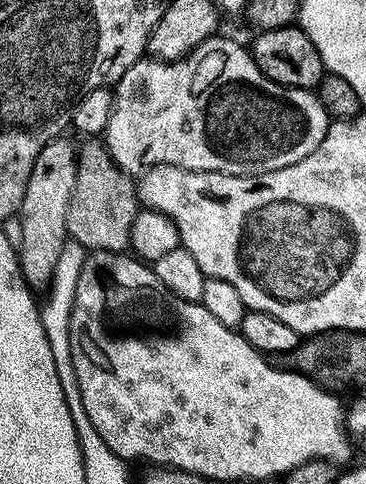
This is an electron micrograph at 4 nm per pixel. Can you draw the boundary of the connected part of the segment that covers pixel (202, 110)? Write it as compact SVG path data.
M216 35L202 41L180 61L135 61L114 86L105 144L127 175L142 174L153 165L172 165L198 173L252 177L305 159L325 139L328 124L325 107L312 90L285 87L269 79L244 46L242 49L237 42Z

